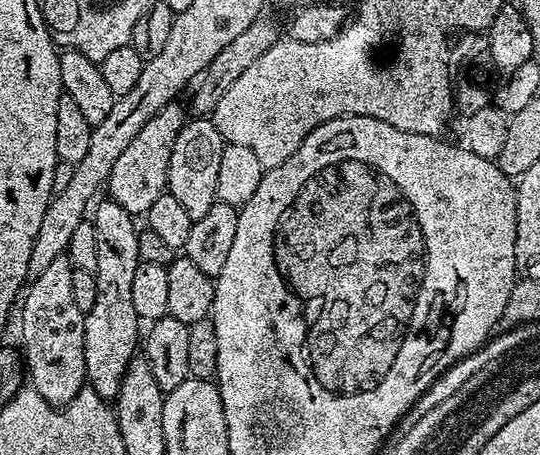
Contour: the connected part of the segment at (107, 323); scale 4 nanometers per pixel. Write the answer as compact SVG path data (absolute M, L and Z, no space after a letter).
M112 199L98 200L95 205L97 214L91 217L95 227L95 239L97 241L97 262L95 263L95 303L91 311L85 314L85 330L83 331L83 351L85 352L85 376L88 386L96 391L99 396L106 399L116 398L121 389L121 380L132 363L139 349L139 337L137 341L137 325L139 318L135 311L132 292L135 280L135 267L139 267L141 256L139 255L139 225L136 225L134 214L128 213L119 203Z

